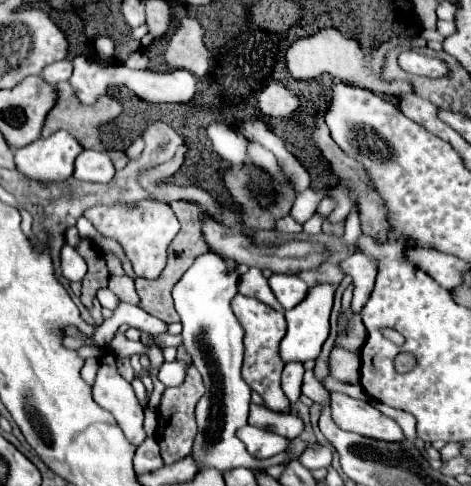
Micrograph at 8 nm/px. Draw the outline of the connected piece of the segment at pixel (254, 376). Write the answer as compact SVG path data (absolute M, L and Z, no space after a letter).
M237 294L231 300L231 310L233 314L239 318L239 324L245 330L245 358L243 358L243 380L251 386L251 390L259 392L265 406L277 414L289 414L291 412L291 404L287 400L287 396L281 390L281 370L283 370L283 362L279 358L279 342L285 336L285 316L283 312L273 310L271 306L265 306L263 302Z

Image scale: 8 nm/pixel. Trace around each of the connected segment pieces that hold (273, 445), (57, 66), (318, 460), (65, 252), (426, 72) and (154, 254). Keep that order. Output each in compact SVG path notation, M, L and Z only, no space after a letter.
M243 426L243 430L239 430L239 440L245 444L247 452L253 458L271 458L279 452L283 452L289 446L289 438L267 430L267 428L257 428L257 426Z
M61 60L61 62L49 64L49 66L43 70L41 78L43 78L47 84L57 84L57 82L61 82L61 80L69 80L71 72L73 72L71 62L69 62L69 60Z
M313 444L313 446L307 446L303 450L303 454L299 456L299 462L309 468L309 470L317 470L317 468L329 468L331 462L333 462L333 450L327 448L327 446L319 446L319 444Z
M65 244L61 248L61 274L69 280L69 282L81 282L83 276L87 274L87 264L85 260L75 252L73 246Z
M401 52L397 58L399 66L415 76L427 76L427 78L443 78L443 74L447 74L449 66L445 60L435 58L435 56L427 56L427 54L419 54L419 52Z
M153 199L139 200L133 206L125 202L111 204L111 206L99 204L99 206L87 208L83 216L91 220L93 226L103 236L115 238L125 248L125 254L131 260L135 274L143 278L157 278L161 274L161 270L165 268L165 260L167 260L167 246L179 232L179 222L171 206Z

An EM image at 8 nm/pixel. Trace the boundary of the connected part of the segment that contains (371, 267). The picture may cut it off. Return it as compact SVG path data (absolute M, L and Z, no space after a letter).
M355 252L353 256L345 258L339 266L355 282L355 292L353 292L353 300L351 300L349 312L351 314L359 314L363 310L363 306L367 304L367 298L371 296L369 292L373 290L373 284L375 284L375 274L377 274L375 264L371 262L369 256L365 256L361 252Z

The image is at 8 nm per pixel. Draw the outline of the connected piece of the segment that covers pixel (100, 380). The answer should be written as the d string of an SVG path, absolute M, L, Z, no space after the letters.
M107 350L99 356L99 370L93 384L93 400L107 412L111 412L123 434L131 444L138 447L147 438L143 429L144 412L135 398L131 384L119 374L115 356L113 362L107 358Z

